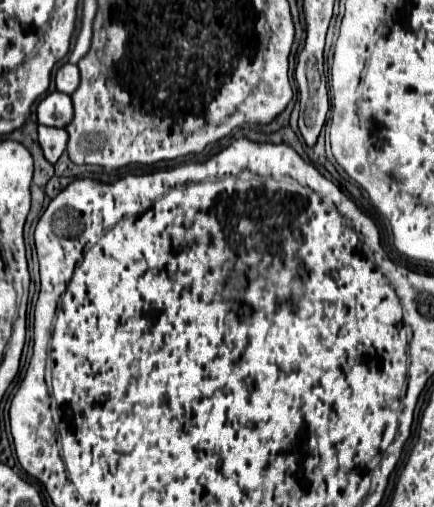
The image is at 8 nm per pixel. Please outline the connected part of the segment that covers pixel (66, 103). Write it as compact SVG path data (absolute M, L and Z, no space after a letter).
M50 92L36 108L38 122L44 126L64 128L72 120L72 100L68 94Z

